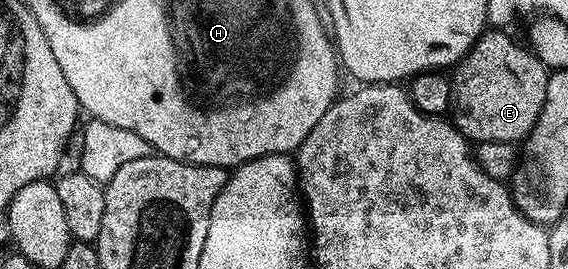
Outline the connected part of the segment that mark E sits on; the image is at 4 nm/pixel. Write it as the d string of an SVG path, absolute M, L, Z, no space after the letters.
M485 31L451 74L450 117L469 142L523 142L544 109L549 70L531 48L520 46L508 33Z

